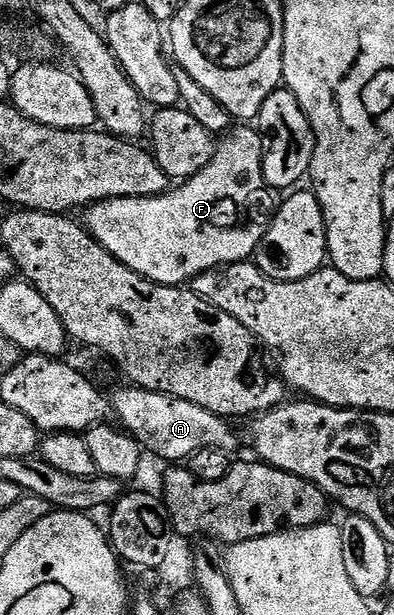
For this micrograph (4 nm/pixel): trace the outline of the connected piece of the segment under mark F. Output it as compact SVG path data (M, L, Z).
M237 128L218 144L211 163L207 163L199 175L178 184L172 191L158 197L117 197L110 202L97 202L88 210L89 232L115 260L122 261L131 271L160 285L184 286L200 273L233 265L236 261L249 261L256 254L257 245L271 220L270 210L245 209L245 204L260 189L266 188L263 175L266 142L256 128Z

